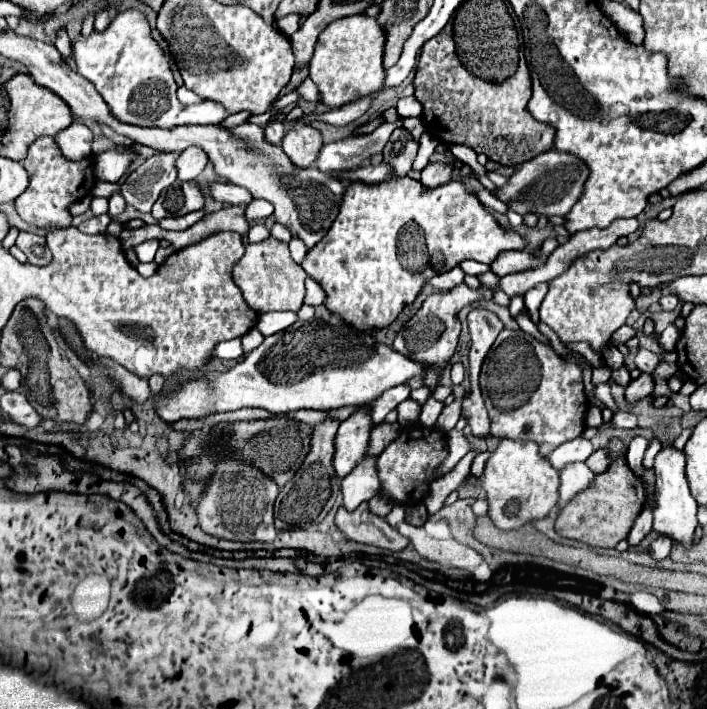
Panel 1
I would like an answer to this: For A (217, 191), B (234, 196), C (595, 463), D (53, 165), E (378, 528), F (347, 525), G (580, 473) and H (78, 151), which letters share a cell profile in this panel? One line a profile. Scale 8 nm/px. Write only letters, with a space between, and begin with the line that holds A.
A B
C
D
E F
G
H

